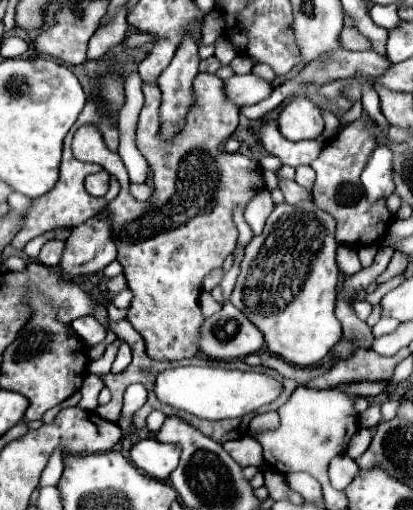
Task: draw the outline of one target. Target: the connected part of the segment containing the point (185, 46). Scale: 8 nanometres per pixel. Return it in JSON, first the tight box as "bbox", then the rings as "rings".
{"bbox":[158,36,198,138],"rings":[[[184,36],[180,48],[176,50],[168,68],[160,74],[158,84],[162,90],[162,136],[172,138],[180,124],[184,124],[184,116],[188,112],[188,104],[192,104],[192,76],[198,74],[198,44],[190,36]]]}

